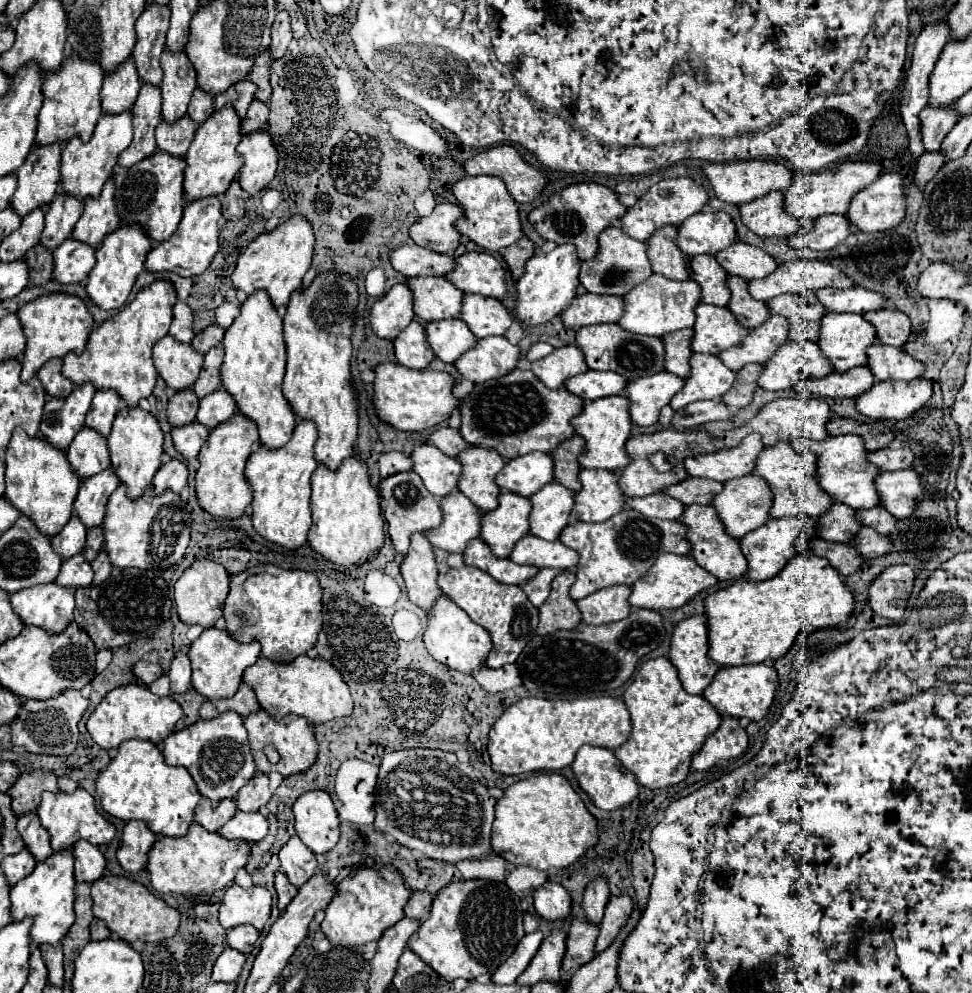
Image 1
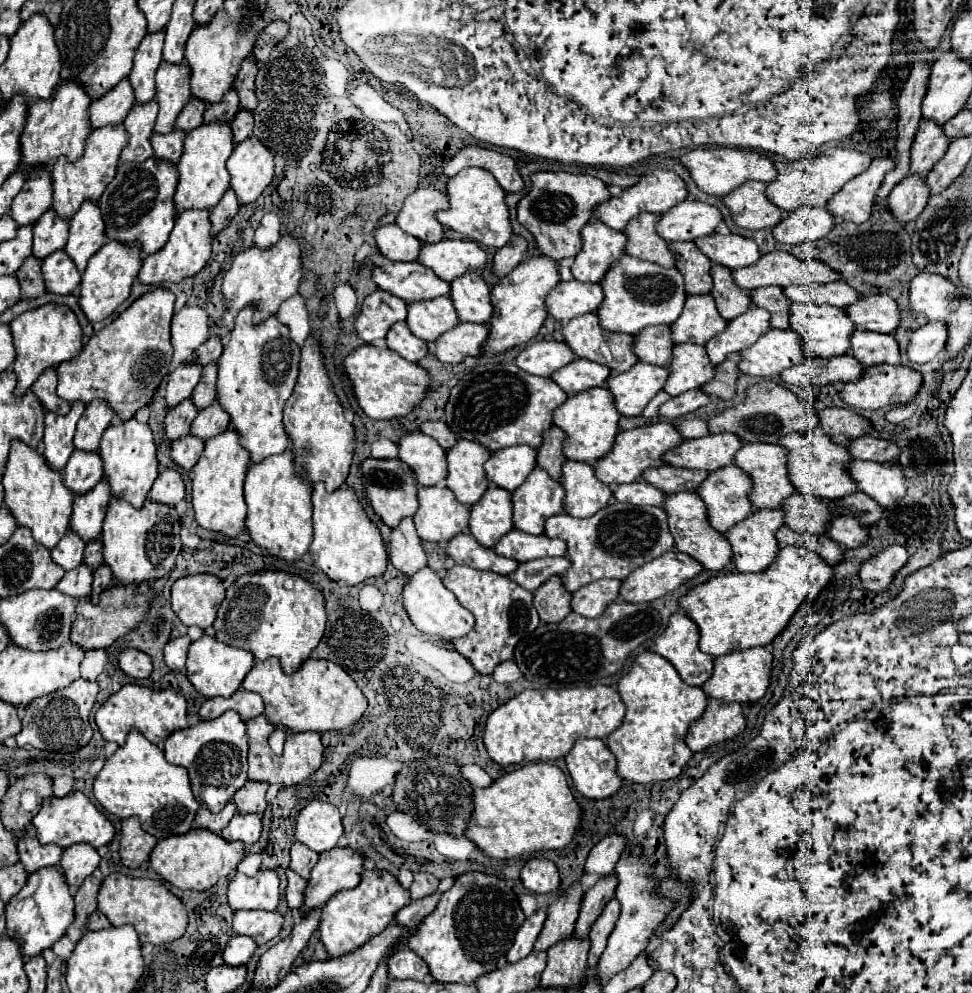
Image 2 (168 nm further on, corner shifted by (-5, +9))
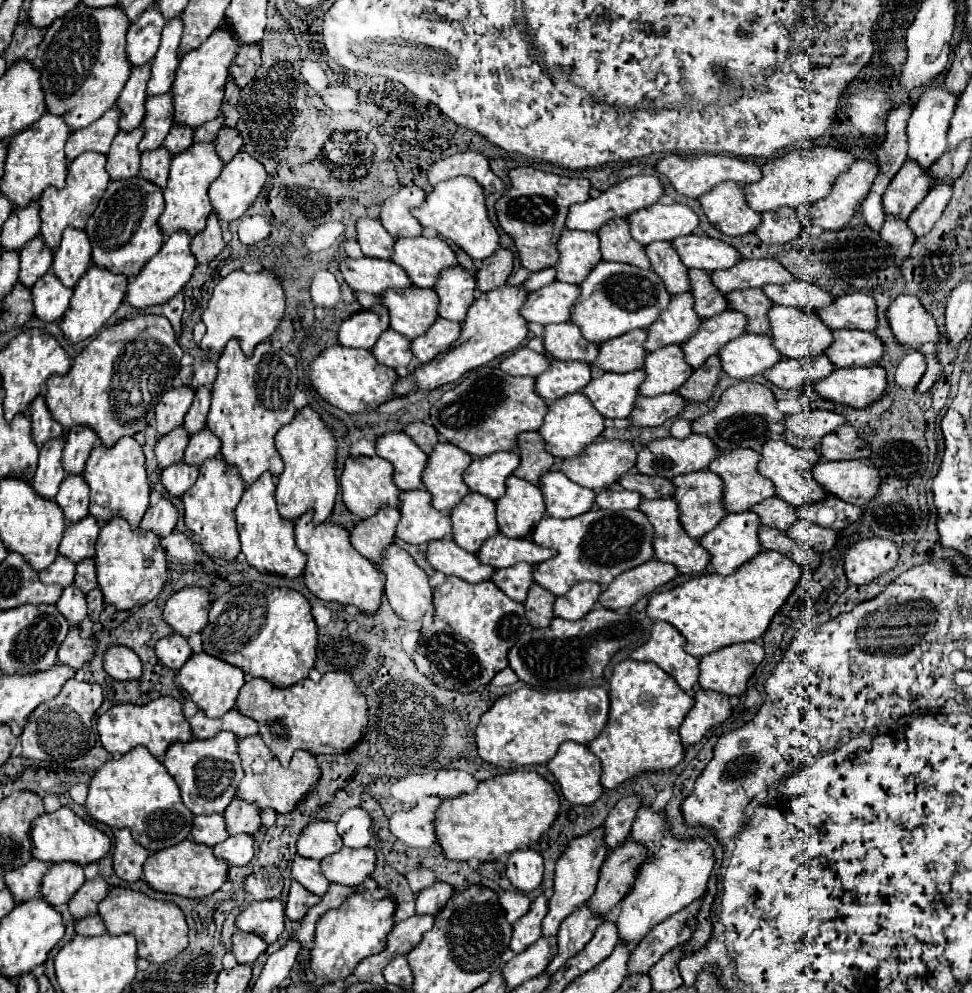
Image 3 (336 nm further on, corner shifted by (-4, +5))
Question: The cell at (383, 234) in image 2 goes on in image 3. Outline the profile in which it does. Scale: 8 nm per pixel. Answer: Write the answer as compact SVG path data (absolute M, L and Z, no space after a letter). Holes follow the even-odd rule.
M358 218L356 220L356 238L364 252L370 258L390 258L390 246L394 238L386 234L384 226L372 218Z

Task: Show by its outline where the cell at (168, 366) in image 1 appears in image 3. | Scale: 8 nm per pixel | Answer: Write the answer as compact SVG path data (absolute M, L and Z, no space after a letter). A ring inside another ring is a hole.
M188 386L174 388L160 398L156 406L156 434L158 436L170 434L176 426L184 422L184 416L192 404L192 398L194 398L194 390Z

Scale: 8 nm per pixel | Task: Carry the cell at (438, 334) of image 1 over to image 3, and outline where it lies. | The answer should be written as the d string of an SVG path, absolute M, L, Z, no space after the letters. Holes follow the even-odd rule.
M402 288L402 290L386 290L380 294L380 304L388 308L390 328L398 334L416 338L438 318L438 296L432 288Z

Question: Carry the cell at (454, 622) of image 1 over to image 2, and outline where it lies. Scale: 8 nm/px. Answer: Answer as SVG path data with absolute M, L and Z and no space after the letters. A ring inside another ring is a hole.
M423 568L413 578L409 578L409 582L405 584L405 590L403 590L403 606L405 606L411 622L421 632L439 636L445 642L453 642L457 638L467 636L475 624L473 614L461 606L461 602L455 598L455 594L443 586L441 578L431 568Z

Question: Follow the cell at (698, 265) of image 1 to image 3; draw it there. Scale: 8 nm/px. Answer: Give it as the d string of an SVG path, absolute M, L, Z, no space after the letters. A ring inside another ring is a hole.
M652 242L646 246L646 256L650 258L652 270L662 278L670 294L690 292L690 282L686 278L688 268L680 266L678 254L670 250L670 242Z

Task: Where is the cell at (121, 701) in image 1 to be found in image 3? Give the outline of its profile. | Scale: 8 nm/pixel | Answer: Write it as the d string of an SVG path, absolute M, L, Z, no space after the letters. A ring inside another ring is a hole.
M170 696L156 698L144 706L136 704L120 704L110 708L106 714L98 720L98 734L102 740L102 746L110 754L126 754L136 746L146 746L152 756L160 758L174 742L190 742L192 730L188 720L182 714L182 704Z

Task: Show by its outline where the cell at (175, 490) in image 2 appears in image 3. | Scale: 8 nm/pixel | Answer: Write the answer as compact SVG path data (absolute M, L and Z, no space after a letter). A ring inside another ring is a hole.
M160 498L156 506L150 506L146 516L140 522L142 532L152 532L158 538L166 538L178 522L178 510L172 506L170 500Z

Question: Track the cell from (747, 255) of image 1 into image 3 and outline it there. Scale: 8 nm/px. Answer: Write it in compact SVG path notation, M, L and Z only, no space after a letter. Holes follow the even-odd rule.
M696 234L678 236L670 244L686 268L700 268L712 272L734 266L740 260L740 254L732 250L730 244L724 244L708 236L696 236Z

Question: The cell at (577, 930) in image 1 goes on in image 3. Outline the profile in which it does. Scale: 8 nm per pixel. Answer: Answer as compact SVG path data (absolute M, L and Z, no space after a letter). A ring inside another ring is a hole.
M628 836L622 846L608 852L608 858L600 870L596 892L588 906L598 914L610 914L610 910L614 910L622 898L626 898L626 892L634 886L636 872L644 860L646 846L640 846L632 836Z

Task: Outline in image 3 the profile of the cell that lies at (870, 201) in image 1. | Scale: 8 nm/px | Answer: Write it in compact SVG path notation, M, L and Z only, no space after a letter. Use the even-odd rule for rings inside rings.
M856 160L854 164L850 164L850 168L846 172L842 172L832 186L832 192L816 202L810 204L802 204L796 208L796 218L802 222L802 226L820 226L824 230L842 230L842 226L846 226L846 222L850 222L850 218L856 214L858 210L858 202L866 196L866 190L870 190L874 178L878 174L876 164L866 162L866 160Z

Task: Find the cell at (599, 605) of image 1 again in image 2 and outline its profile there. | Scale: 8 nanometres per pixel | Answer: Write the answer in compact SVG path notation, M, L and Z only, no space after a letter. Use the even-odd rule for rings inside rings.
M599 580L591 582L577 592L573 592L571 608L573 612L587 616L587 618L599 618L605 608L613 602L617 602L621 590L621 580Z

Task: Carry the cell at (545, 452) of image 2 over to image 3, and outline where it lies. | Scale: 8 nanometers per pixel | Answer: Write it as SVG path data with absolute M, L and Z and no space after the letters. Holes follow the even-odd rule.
M538 432L518 434L516 442L518 442L520 464L518 464L518 470L514 470L512 474L536 484L538 478L554 466L554 456L546 454L542 446L542 436Z

